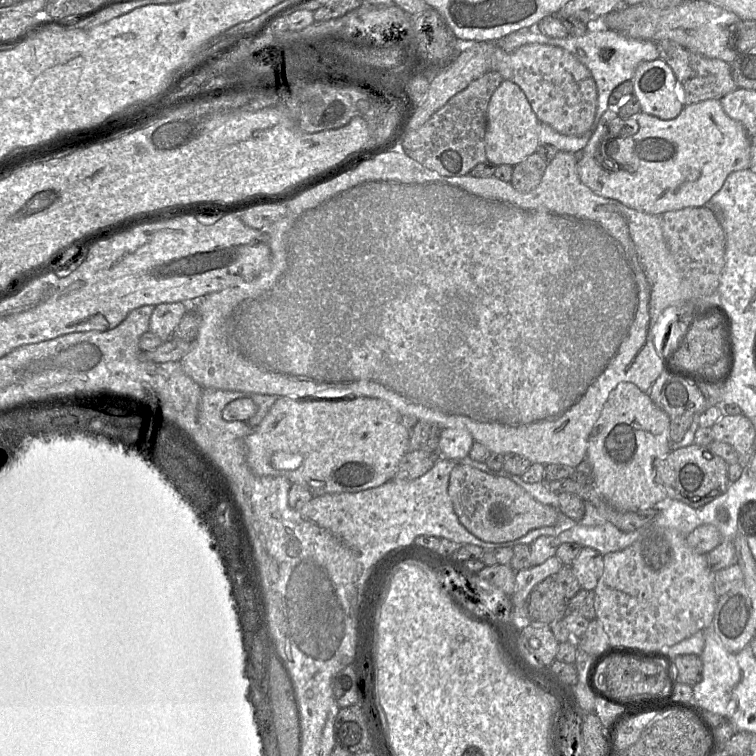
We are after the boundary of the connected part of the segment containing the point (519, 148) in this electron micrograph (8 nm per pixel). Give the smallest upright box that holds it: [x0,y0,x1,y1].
[485,80,540,166]

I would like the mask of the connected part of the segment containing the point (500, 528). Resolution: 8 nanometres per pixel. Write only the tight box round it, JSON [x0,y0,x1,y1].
[448,465,559,543]

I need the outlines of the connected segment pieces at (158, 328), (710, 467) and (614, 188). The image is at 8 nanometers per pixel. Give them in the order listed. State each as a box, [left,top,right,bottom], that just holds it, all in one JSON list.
[[149,302,189,341],[655,444,730,508],[577,99,750,215]]

